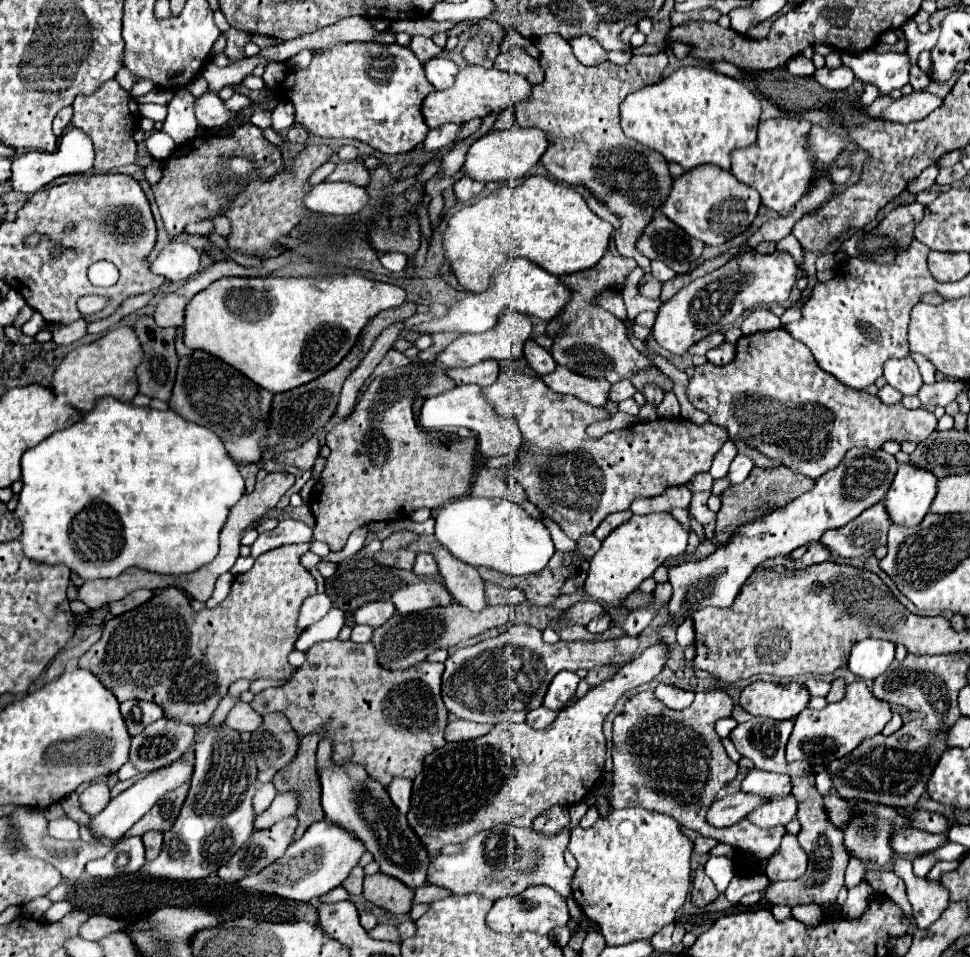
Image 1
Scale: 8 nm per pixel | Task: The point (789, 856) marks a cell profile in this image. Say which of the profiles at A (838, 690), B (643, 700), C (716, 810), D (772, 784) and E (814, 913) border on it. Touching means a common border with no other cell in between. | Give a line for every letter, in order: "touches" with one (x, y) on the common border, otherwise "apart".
A: apart
B: touches (778, 846)
C: apart
D: apart
E: apart

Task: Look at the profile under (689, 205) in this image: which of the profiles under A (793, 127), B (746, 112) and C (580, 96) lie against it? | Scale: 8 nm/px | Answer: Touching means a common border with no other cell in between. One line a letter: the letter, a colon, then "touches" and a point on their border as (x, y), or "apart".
A: touches (747, 185)
B: touches (711, 164)
C: touches (667, 195)

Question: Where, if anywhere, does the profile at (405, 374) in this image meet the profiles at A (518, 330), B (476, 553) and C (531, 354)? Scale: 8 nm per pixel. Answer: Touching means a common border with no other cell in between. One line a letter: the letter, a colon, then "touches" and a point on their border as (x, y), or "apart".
A: touches (442, 363)
B: touches (450, 500)
C: apart

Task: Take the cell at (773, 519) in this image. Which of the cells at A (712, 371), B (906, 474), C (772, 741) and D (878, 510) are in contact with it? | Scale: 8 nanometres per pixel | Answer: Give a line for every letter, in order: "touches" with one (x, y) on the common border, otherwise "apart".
A: touches (844, 456)
B: touches (891, 483)
C: apart
D: touches (850, 520)

